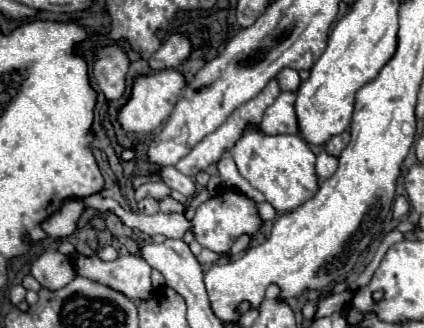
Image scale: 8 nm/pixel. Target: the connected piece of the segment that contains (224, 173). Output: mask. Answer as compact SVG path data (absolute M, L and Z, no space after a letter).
M224 152L222 158L218 160L218 176L222 178L222 182L232 188L232 190L238 190L238 192L244 192L246 196L250 196L252 200L256 202L264 202L264 194L260 194L256 188L252 188L238 172L234 160L232 160L232 154L230 152Z

